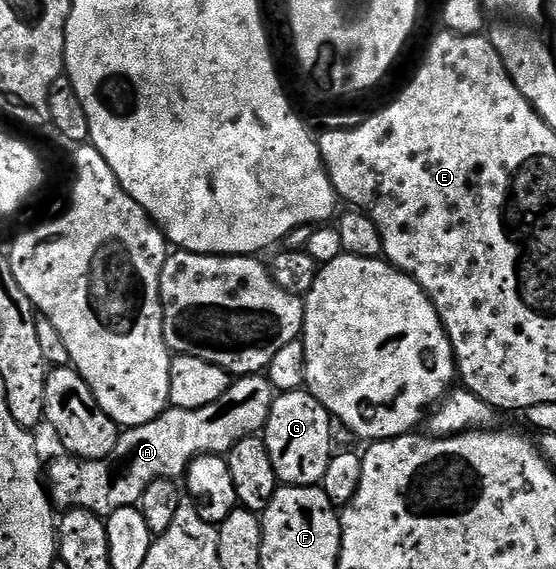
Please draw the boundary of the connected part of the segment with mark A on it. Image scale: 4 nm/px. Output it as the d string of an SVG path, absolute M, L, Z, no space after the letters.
M244 373L214 405L202 405L202 409L172 407L146 425L127 428L117 439L116 448L102 459L60 453L46 467L50 498L57 508L81 507L101 517L110 516L123 507L137 506L142 493L146 493L154 481L179 480L199 455L224 455L238 441L263 432L276 397L267 374Z

